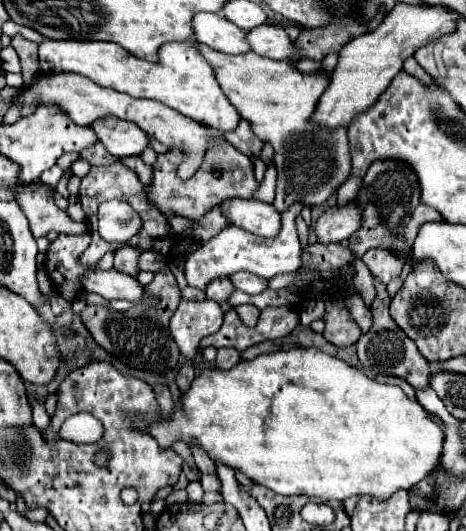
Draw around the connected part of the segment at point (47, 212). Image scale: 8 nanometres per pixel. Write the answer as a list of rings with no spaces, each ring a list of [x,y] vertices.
[[[40,186],[36,190],[24,188],[18,194],[18,204],[30,222],[30,230],[34,238],[46,236],[48,232],[68,232],[68,234],[86,234],[86,222],[74,222],[66,212],[58,210],[58,206],[50,198],[50,190]]]

